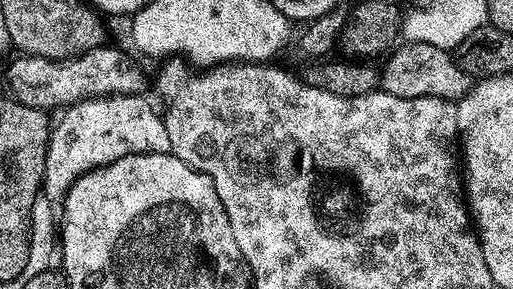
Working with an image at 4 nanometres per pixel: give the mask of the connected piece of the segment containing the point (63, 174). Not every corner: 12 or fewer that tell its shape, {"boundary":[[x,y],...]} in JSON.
{"boundary":[[71,105],[51,129],[42,192],[55,206],[75,181],[132,153],[166,153],[166,123],[98,140]]}

